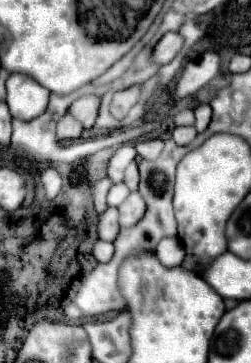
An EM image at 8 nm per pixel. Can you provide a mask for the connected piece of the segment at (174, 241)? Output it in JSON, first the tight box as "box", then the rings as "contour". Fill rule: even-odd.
{"box":[155,238,185,268],"contour":[[[163,238],[157,248],[155,248],[155,256],[161,260],[163,266],[167,268],[175,268],[183,262],[183,254],[185,250],[181,248],[181,242],[179,238]]]}

